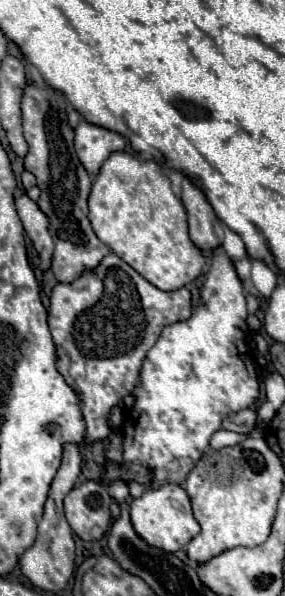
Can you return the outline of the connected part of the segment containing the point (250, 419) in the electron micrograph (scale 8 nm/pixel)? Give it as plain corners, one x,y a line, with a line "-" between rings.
245,408
241,412
233,412
233,414
225,416
221,426
225,430
233,430
233,432
249,432
255,426
255,420
257,420
257,412
253,408

